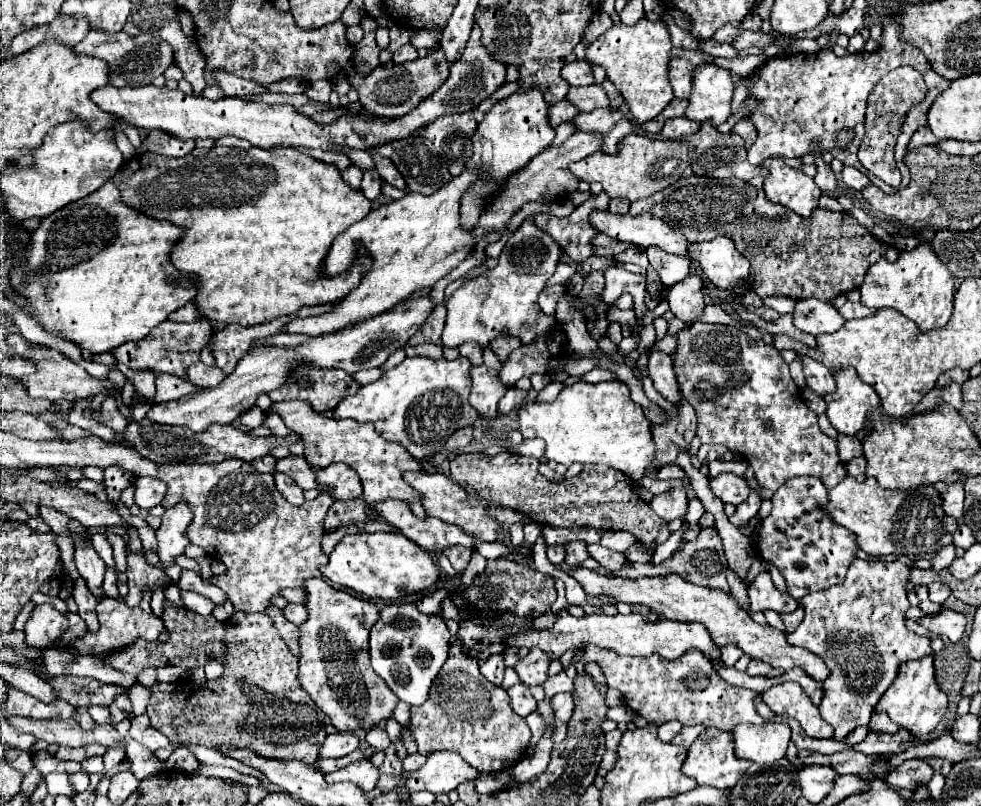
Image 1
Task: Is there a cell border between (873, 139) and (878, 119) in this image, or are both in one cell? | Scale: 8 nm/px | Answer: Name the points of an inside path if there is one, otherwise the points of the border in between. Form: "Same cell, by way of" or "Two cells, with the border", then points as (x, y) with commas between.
Same cell, by way of (880, 130)

